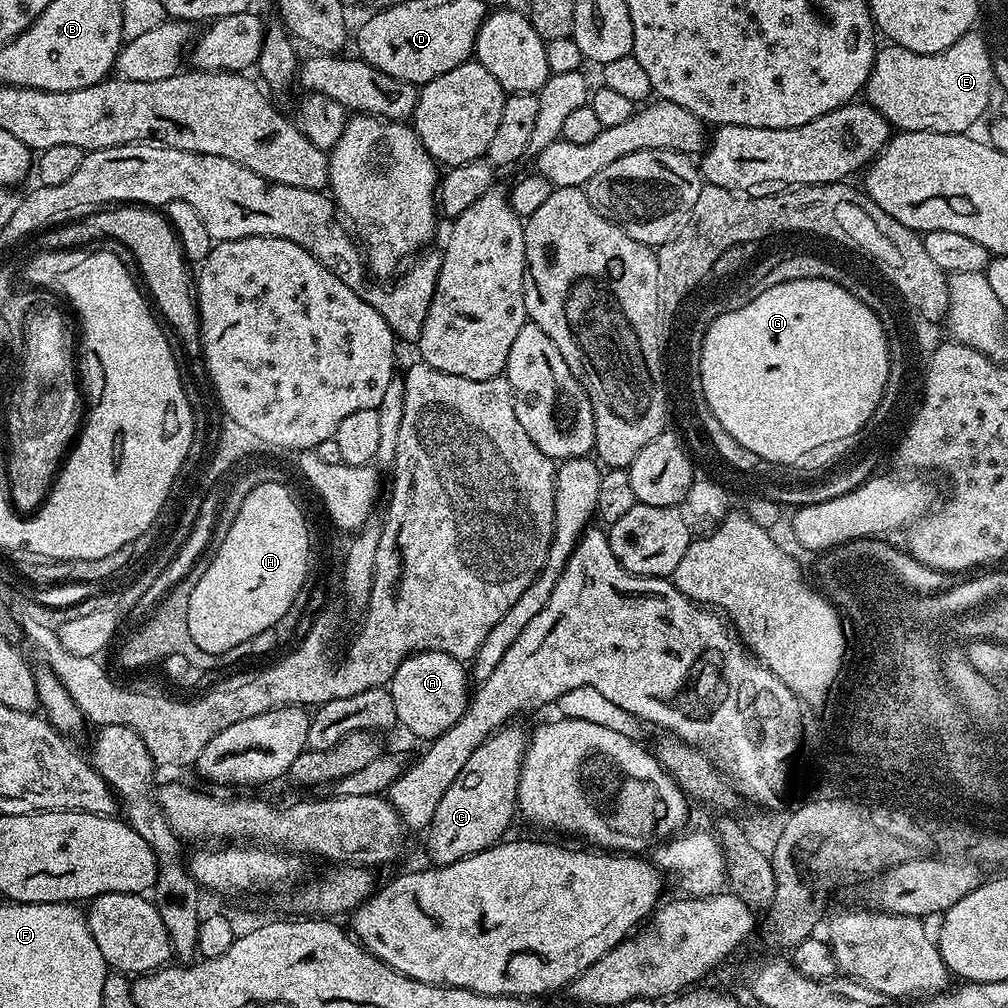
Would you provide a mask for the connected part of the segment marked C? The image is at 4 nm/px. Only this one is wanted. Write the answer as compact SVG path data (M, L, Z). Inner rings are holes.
M505 726L497 730L470 758L466 758L466 766L450 782L450 790L442 794L442 802L438 802L438 810L434 810L434 818L428 824L426 837L428 836L428 856L433 865L453 864L467 856L473 856L492 848L495 844L505 839L508 827L512 819L517 819L518 809L516 807L516 791L520 781L520 764L524 760L524 752L528 748L528 736L520 728Z

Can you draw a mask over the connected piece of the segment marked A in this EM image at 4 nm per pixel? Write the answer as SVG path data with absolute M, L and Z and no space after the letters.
M415 652L413 656L407 656L402 666L394 670L394 678L386 685L388 693L394 698L394 710L399 727L401 729L404 727L410 735L417 736L418 739L424 740L423 742L431 742L446 730L450 730L450 726L454 726L454 722L458 722L468 709L470 699L468 680L470 681L469 669L461 661L450 658L450 654Z

